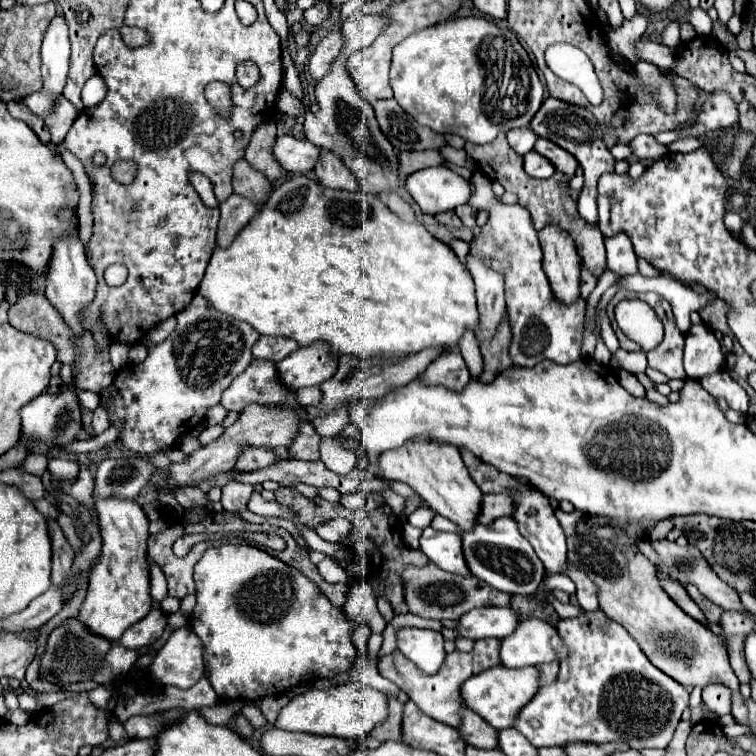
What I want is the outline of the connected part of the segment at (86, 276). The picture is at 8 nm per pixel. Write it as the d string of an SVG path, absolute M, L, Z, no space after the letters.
M77 234L59 236L59 240L55 240L55 244L51 248L51 262L49 262L49 268L45 272L45 278L47 278L47 288L45 288L47 300L59 310L59 314L65 318L65 322L77 334L81 334L83 328L79 326L81 324L79 308L85 308L93 300L97 278L95 278L95 272L93 272L93 268L89 266L87 258L85 258L83 242Z

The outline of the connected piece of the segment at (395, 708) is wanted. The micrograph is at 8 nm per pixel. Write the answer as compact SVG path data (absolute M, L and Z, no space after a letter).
M387 696L387 704L389 704L389 722L385 720L383 724L375 726L363 738L365 748L377 748L385 740L401 740L401 712L403 712L403 704L397 698L393 698L393 696Z

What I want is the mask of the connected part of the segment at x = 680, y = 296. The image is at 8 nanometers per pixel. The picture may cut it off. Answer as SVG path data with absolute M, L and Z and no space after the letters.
M641 274L635 276L623 276L617 280L617 286L627 292L657 292L661 294L671 306L677 320L677 328L681 334L687 332L687 318L691 310L701 310L711 298L715 298L713 292L697 294L689 286L681 284L679 280L673 280L671 276L657 276L657 278L645 278Z

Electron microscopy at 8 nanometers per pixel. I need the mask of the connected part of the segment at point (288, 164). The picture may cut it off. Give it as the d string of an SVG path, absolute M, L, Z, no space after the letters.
M279 136L273 144L273 156L287 172L299 174L313 168L319 148L309 140L299 140L293 136Z

